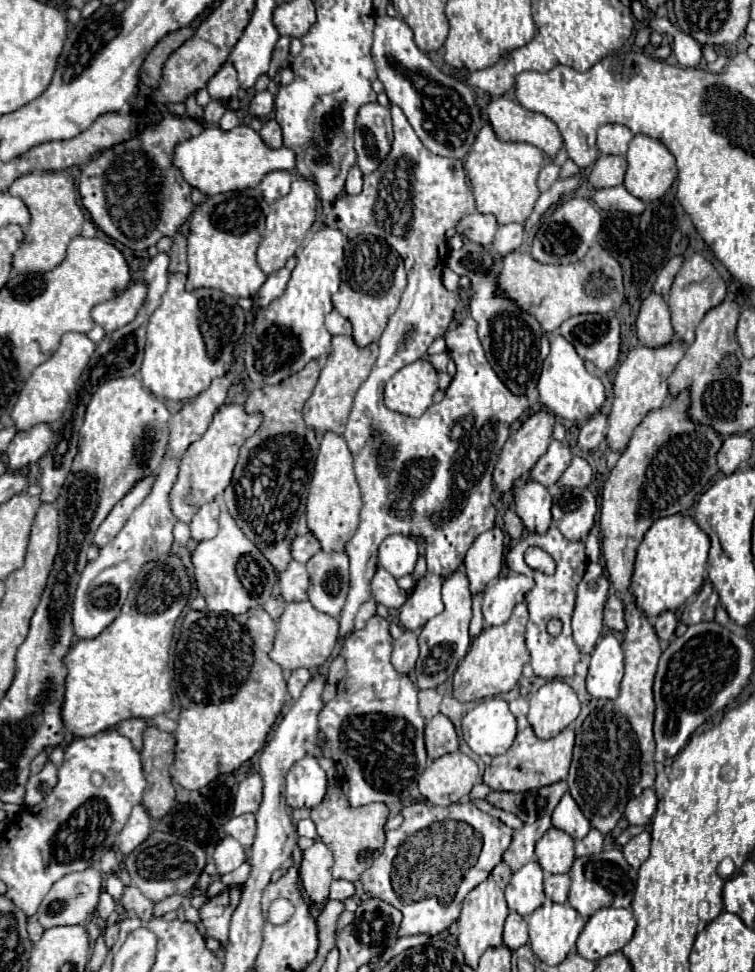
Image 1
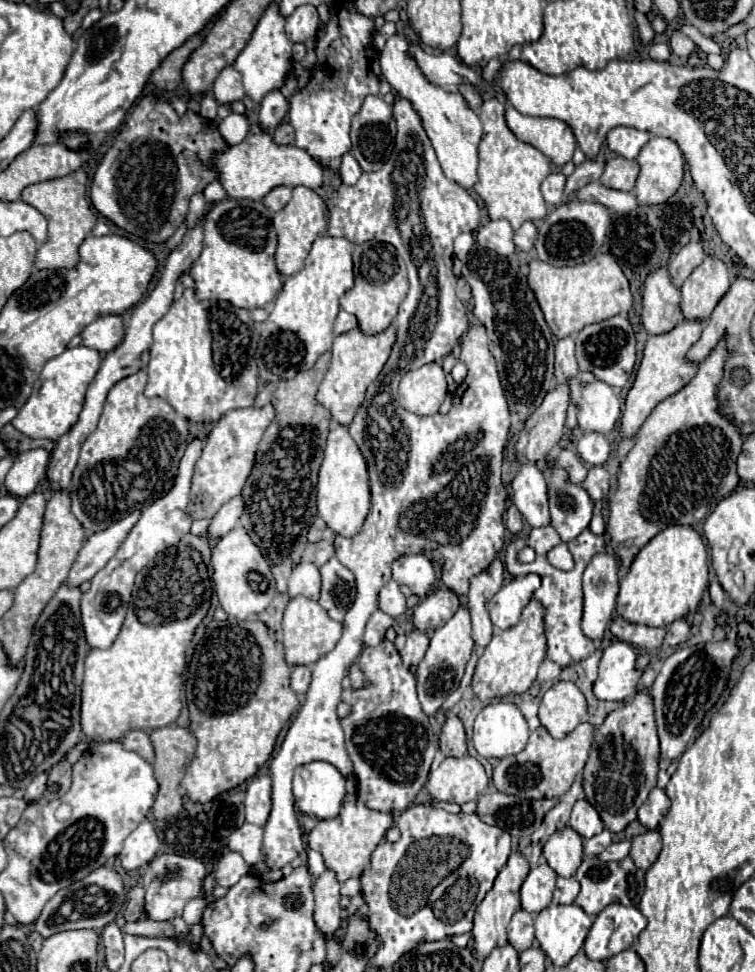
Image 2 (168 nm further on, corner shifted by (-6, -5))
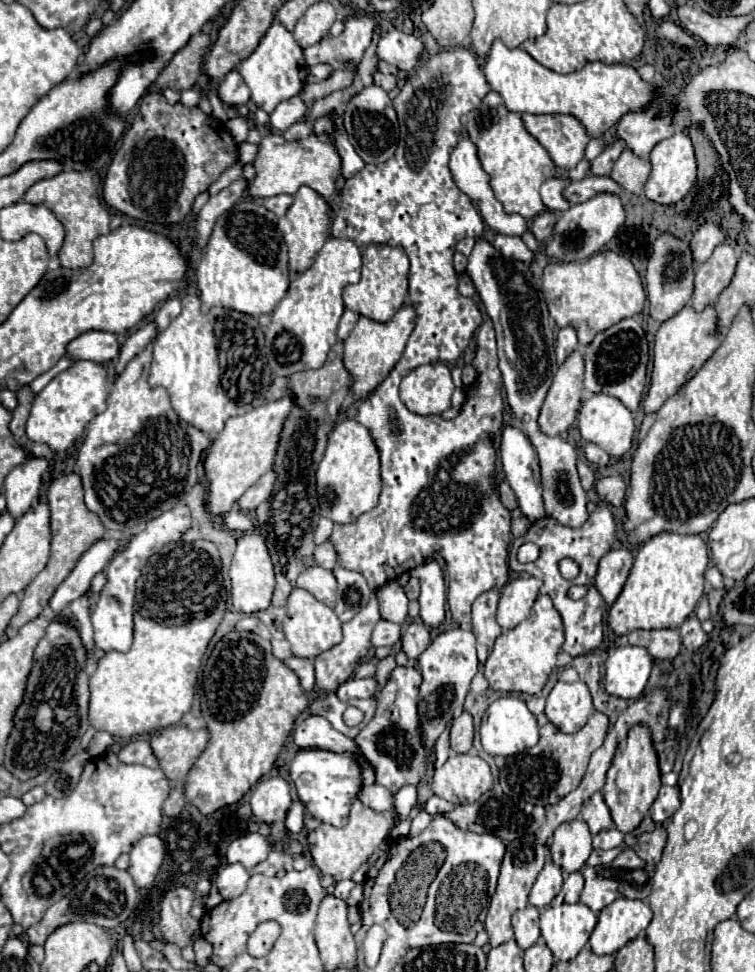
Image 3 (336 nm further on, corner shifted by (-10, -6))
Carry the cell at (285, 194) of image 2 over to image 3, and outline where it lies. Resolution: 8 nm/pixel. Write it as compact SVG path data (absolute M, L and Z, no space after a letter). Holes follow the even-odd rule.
M277 194L277 196L265 198L263 200L263 206L267 206L267 210L275 212L277 216L283 216L287 212L287 208L291 206L291 202L293 202L293 196L291 194Z

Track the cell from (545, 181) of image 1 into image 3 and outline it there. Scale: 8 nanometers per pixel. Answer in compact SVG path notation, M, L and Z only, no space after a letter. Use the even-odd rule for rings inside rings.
M551 178L551 180L543 182L543 186L541 186L541 198L543 198L543 204L549 210L553 210L553 212L565 212L569 208L567 198L563 196L565 186L567 186L567 180L563 180L563 178Z

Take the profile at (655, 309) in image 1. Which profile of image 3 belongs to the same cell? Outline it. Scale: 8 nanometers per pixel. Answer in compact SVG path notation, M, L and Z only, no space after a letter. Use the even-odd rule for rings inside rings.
M663 234L653 244L653 256L649 258L647 274L645 274L645 286L649 296L649 314L657 322L665 322L673 318L689 300L693 294L693 270L695 264L691 260L691 252L687 242L671 238L671 234Z

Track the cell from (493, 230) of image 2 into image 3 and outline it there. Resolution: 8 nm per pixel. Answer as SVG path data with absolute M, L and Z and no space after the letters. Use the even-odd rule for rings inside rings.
M497 234L493 240L493 246L507 258L515 258L521 262L531 262L531 258L533 258L533 252L523 244L523 240L519 236Z

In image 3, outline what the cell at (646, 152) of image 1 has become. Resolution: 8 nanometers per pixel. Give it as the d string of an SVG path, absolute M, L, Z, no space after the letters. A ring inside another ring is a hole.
M675 132L671 138L659 142L651 150L651 174L645 182L645 196L657 204L675 204L691 190L695 174L697 174L697 164L691 140L685 132Z

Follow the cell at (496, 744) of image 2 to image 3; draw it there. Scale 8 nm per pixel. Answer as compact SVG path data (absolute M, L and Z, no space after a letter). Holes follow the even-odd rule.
M505 696L495 700L487 712L483 714L481 720L481 744L487 754L491 756L513 756L519 754L531 746L537 744L539 740L539 726L535 722L535 716L529 712L527 704L515 696Z

